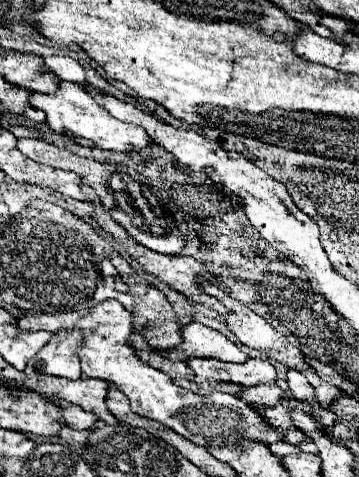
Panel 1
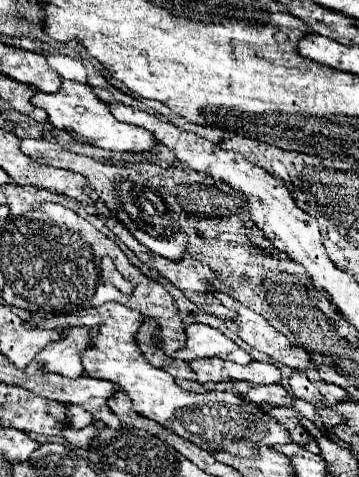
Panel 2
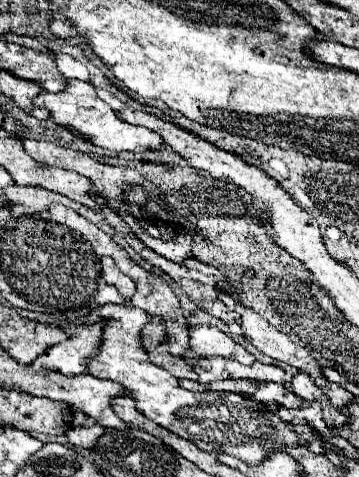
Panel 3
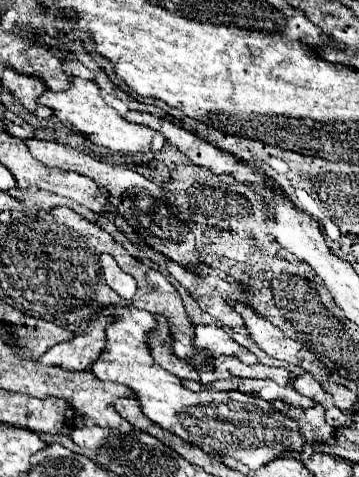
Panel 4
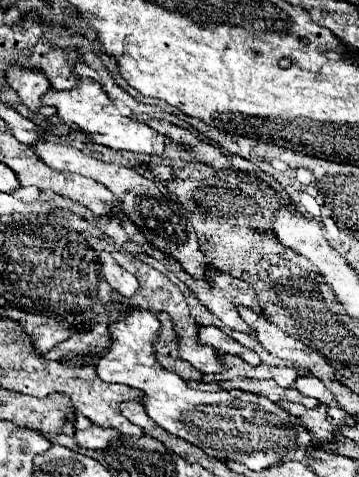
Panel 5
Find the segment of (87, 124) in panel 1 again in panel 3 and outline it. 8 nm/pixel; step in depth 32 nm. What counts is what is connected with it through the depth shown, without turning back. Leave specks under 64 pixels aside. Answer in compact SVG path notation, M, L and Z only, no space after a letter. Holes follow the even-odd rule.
M68 80L66 88L62 92L58 92L58 94L40 92L32 102L34 102L34 106L46 108L50 112L50 118L58 126L76 130L80 136L84 136L94 146L102 146L102 148L108 148L114 152L122 152L122 150L144 152L144 150L158 150L162 146L162 140L156 134L152 134L150 130L146 130L144 126L132 126L132 124L118 120L114 110L96 96L96 90L90 82Z

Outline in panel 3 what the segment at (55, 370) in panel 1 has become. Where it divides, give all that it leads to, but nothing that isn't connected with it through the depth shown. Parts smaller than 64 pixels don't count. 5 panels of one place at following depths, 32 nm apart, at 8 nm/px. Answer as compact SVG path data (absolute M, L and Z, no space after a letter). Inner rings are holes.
M100 324L72 326L68 334L70 336L64 342L52 344L48 350L44 350L32 362L32 368L56 370L66 376L84 374L84 356L88 356L88 352L96 348L96 340L100 340Z

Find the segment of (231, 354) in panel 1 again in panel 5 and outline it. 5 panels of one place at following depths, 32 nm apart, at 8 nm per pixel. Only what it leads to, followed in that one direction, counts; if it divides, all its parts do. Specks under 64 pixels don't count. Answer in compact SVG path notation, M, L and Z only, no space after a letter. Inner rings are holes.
M200 326L198 330L198 344L202 346L210 346L214 348L216 352L220 354L232 354L232 356L238 356L242 358L244 362L248 362L250 366L256 366L260 362L258 354L248 350L246 346L238 344L236 340L232 340L224 330L216 328L216 326Z

